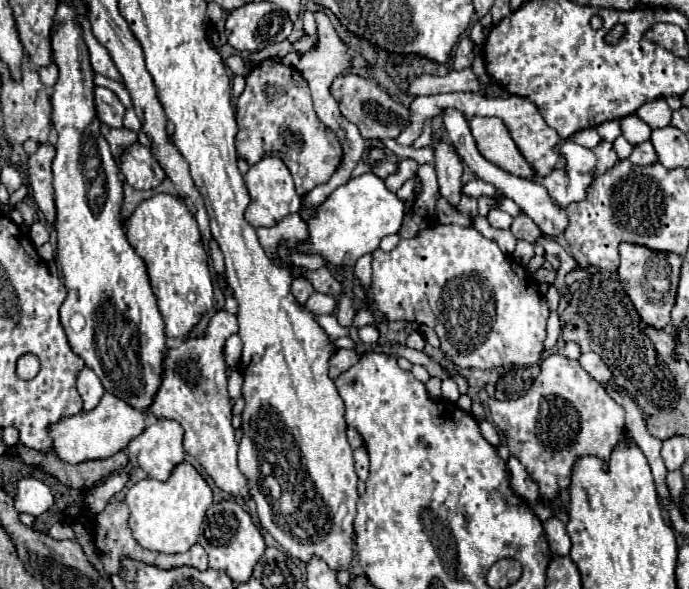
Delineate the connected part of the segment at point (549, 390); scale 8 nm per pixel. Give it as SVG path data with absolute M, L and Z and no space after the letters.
M562 354L548 356L542 366L540 374L534 378L530 390L520 400L496 400L490 398L486 404L492 422L496 424L500 436L506 440L506 446L510 450L510 456L518 458L530 478L538 484L540 498L544 502L550 502L560 496L562 490L570 488L572 482L572 470L576 462L584 456L596 456L604 462L604 468L608 468L608 460L612 450L620 444L626 428L624 428L624 408L618 406L604 388L580 368L578 360L568 360Z

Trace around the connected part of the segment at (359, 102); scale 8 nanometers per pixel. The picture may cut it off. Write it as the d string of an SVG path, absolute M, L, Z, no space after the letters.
M354 74L334 78L330 86L332 96L338 102L338 108L346 120L358 126L360 134L368 140L384 140L384 138L398 138L398 134L410 124L410 110L408 106L392 100L374 80L366 80Z

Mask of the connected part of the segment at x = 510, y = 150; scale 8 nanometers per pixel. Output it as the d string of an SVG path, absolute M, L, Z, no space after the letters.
M474 116L470 118L470 130L478 150L482 152L482 156L486 156L486 160L490 160L498 168L514 176L520 176L526 180L534 178L532 164L528 164L528 160L520 154L516 142L510 136L510 130L502 120Z

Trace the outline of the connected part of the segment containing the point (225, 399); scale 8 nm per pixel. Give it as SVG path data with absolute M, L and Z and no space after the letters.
M224 310L210 318L202 338L188 338L178 348L170 348L164 360L166 376L148 414L176 420L184 428L184 450L198 460L220 490L248 504L252 500L252 488L250 480L238 468L238 442L232 428L232 400L226 390L228 374L222 354L224 342L232 334L238 334L238 322L234 314Z

